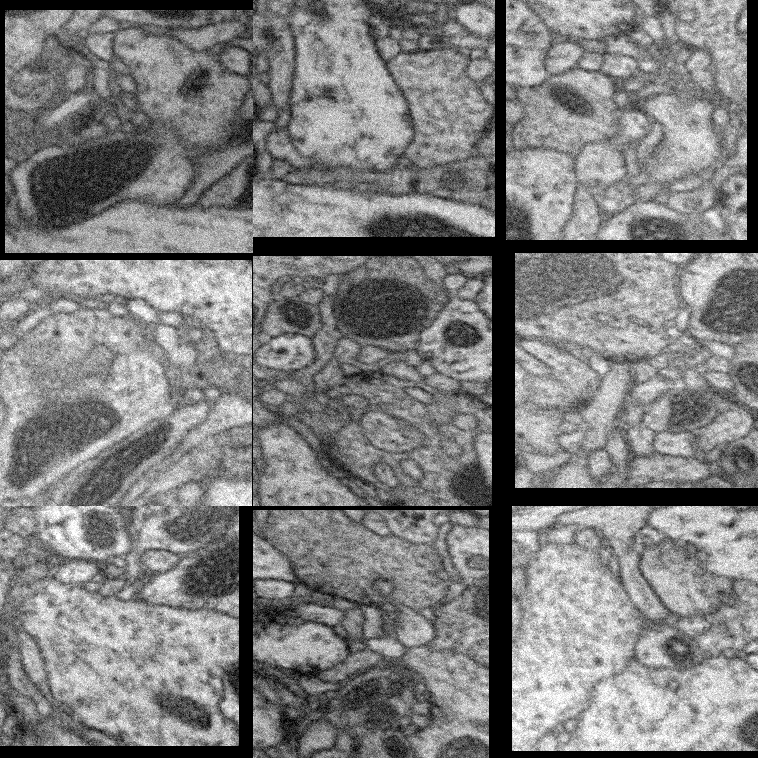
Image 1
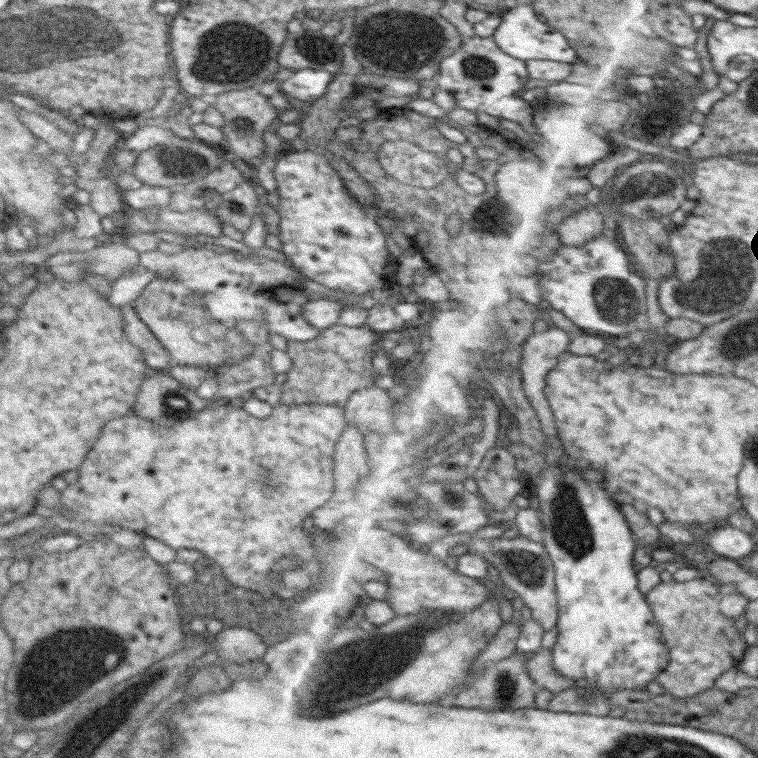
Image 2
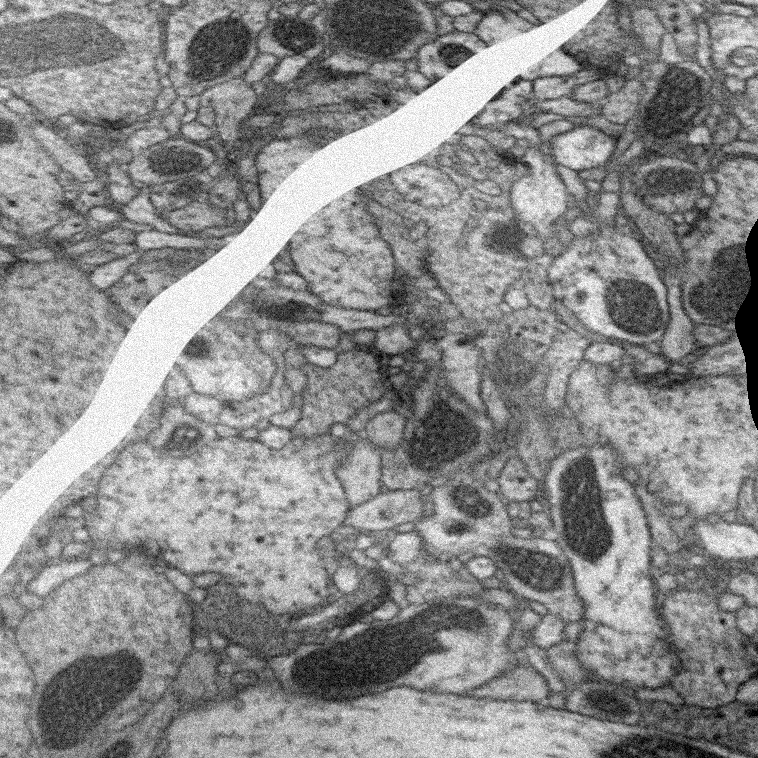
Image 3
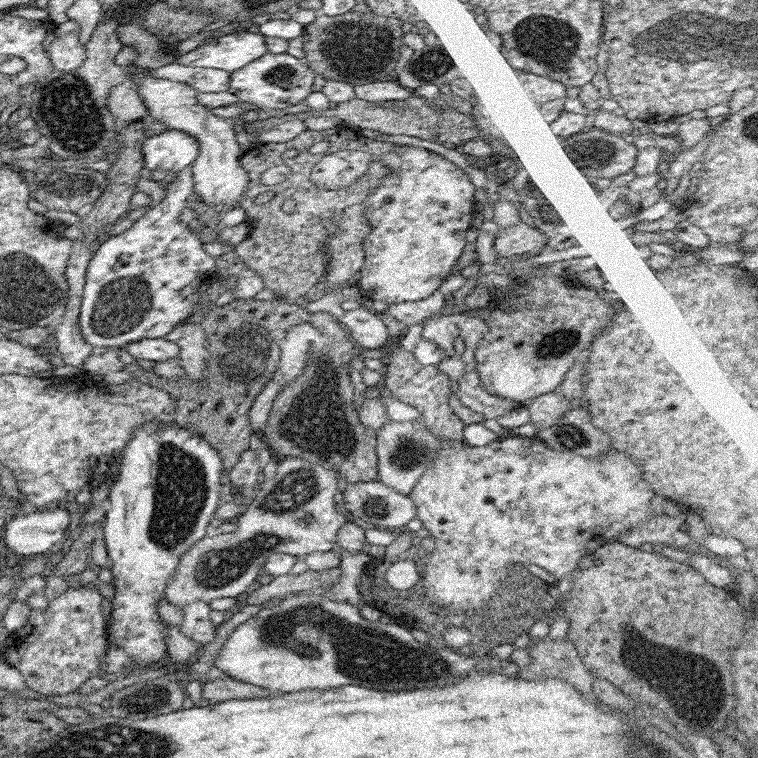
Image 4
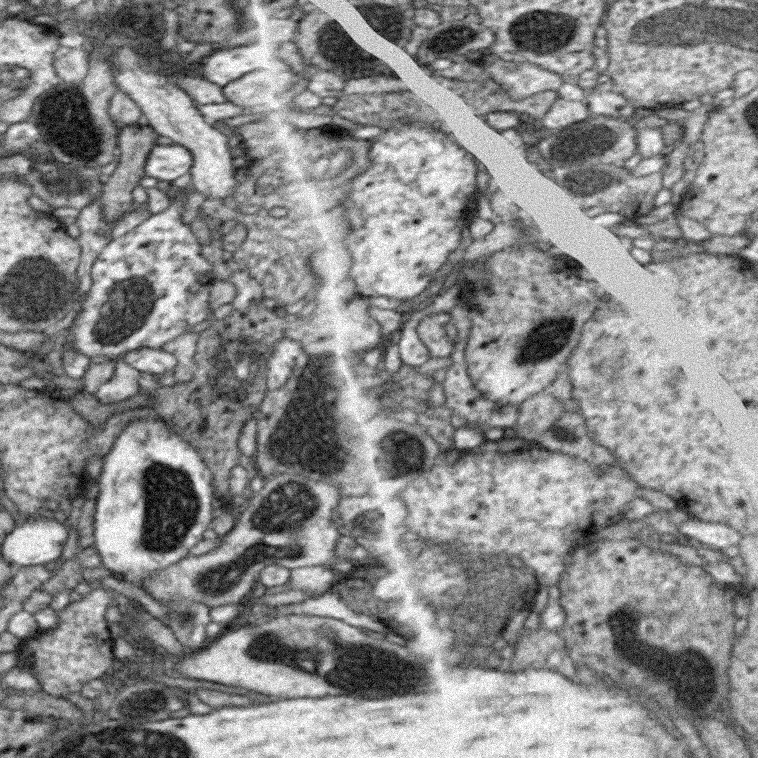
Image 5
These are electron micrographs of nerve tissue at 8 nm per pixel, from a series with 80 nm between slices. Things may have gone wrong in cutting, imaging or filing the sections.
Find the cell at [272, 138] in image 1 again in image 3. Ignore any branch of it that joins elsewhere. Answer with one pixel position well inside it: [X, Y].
[561, 656]

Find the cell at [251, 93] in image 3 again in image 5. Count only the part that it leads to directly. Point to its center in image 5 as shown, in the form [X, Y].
[524, 80]

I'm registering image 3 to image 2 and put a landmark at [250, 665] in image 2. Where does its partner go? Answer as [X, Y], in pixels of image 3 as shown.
[252, 682]

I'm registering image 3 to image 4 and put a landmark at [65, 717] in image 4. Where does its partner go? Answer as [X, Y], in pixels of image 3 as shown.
[695, 726]

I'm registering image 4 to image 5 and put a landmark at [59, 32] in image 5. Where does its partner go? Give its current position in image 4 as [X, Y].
[60, 23]

